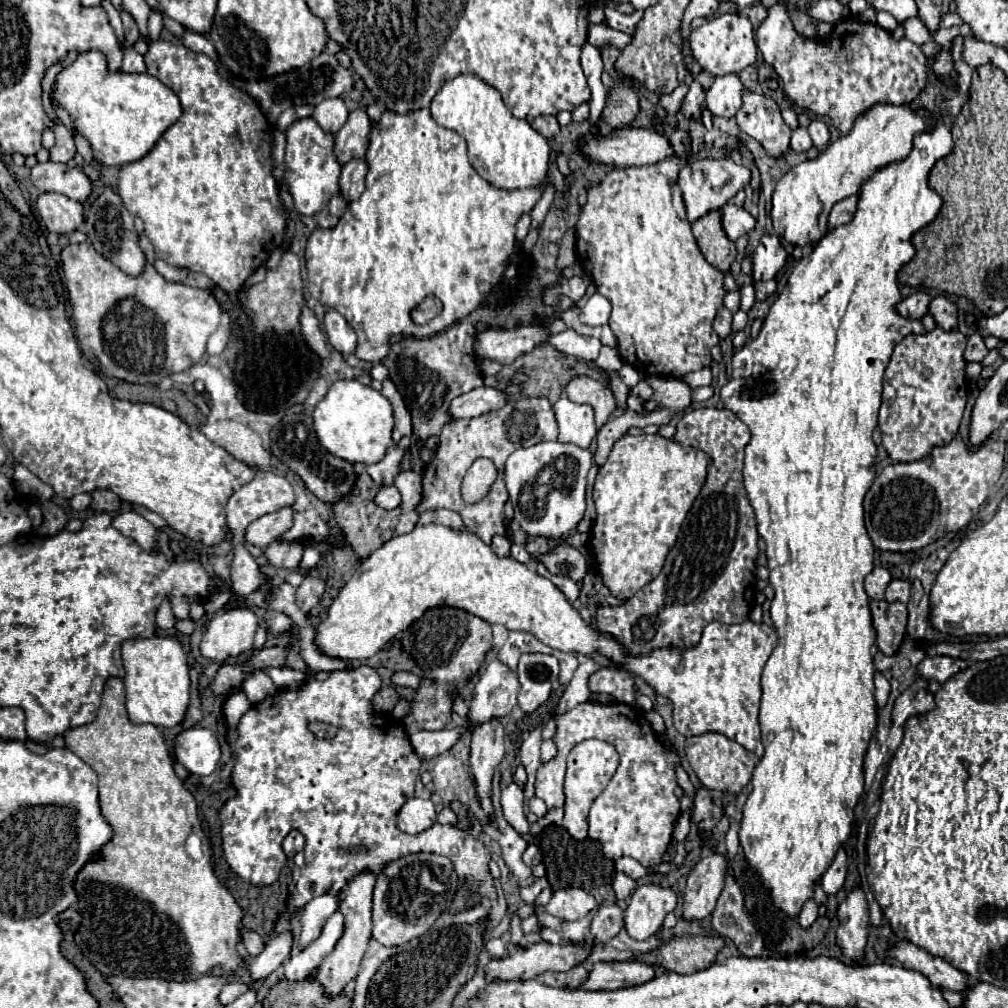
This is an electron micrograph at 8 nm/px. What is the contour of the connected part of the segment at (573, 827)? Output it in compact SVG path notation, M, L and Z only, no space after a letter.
M587 739L579 743L567 759L567 775L565 775L565 817L563 827L569 831L569 835L577 841L583 841L587 837L587 813L591 809L591 803L601 795L601 791L607 787L611 777L615 775L619 765L619 755L613 745L599 741L599 739Z

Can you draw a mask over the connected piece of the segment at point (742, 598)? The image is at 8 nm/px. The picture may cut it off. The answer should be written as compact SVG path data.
M695 409L681 417L673 439L681 445L701 449L711 457L707 481L681 525L677 543L667 555L661 575L655 577L651 583L647 583L643 589L639 589L621 607L599 607L595 613L597 629L617 639L617 643L623 647L623 651L629 657L641 657L659 647L693 649L701 639L701 631L705 623L711 623L711 621L741 623L749 615L749 603L753 607L753 597L755 597L753 569L757 559L759 533L757 533L753 509L743 489L743 473L741 473L745 447L749 445L749 439L751 439L749 427L745 427L745 423L741 423L729 409Z

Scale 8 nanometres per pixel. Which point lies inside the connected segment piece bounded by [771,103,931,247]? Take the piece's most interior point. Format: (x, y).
(884, 134)

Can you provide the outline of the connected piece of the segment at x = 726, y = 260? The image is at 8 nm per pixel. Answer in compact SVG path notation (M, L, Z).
M711 211L693 223L693 235L709 265L727 273L735 261L735 243L727 239L721 229L721 213Z

